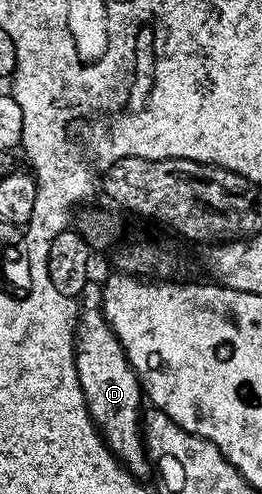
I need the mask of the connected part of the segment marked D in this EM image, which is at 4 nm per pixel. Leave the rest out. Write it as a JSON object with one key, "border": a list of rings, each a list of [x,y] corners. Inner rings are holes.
{"border":[[[98,307],[91,308],[82,313],[81,323],[77,329],[75,342],[75,365],[79,381],[83,387],[83,393],[87,399],[87,408],[91,412],[91,418],[95,427],[99,429],[99,435],[103,437],[103,443],[110,448],[111,453],[118,458],[119,463],[136,478],[143,478],[147,468],[149,472],[149,457],[141,435],[141,411],[139,407],[145,404],[145,393],[139,383],[139,375],[131,369],[131,363],[127,360],[127,353],[119,345],[115,332],[107,319],[103,317]]]}

